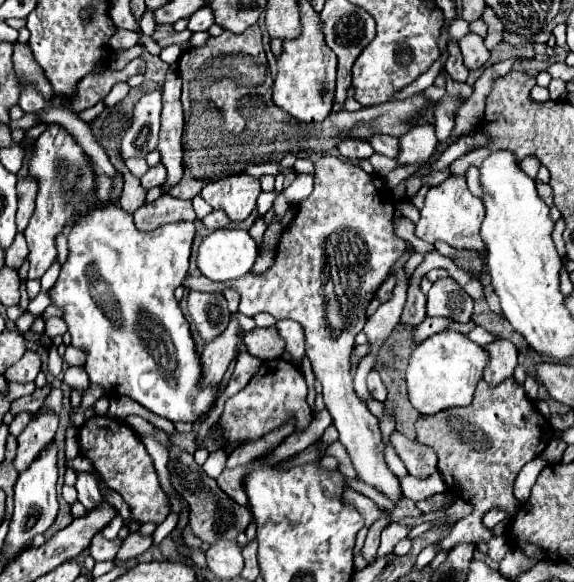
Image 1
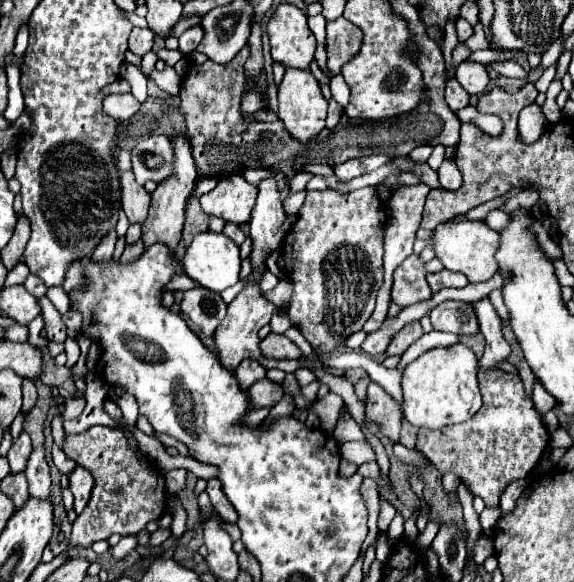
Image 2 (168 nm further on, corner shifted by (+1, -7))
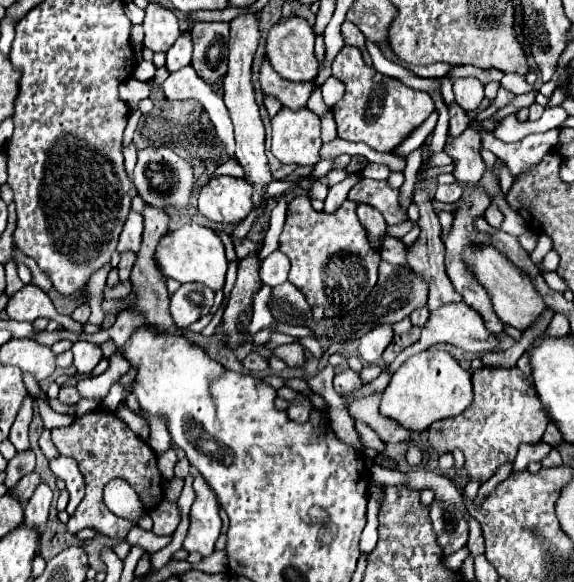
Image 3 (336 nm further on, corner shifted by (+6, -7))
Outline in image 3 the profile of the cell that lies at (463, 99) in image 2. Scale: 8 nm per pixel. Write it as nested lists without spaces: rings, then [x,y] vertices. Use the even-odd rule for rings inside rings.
[[[452,103],[448,109],[450,109],[450,129],[448,129],[448,135],[450,135],[450,137],[458,137],[458,135],[470,125],[470,119],[468,119],[468,115],[460,109],[460,105],[456,107],[456,103]]]

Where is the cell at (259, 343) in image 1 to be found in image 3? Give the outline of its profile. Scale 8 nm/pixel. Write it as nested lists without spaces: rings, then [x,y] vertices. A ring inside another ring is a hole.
[[[300,343],[280,345],[274,349],[274,353],[288,365],[288,367],[302,367],[304,365],[304,347]]]

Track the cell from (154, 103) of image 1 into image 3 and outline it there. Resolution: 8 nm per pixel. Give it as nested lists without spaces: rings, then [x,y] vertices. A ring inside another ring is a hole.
[[[148,147],[148,149],[138,151],[138,163],[136,163],[132,181],[134,181],[138,195],[144,199],[144,203],[150,207],[158,207],[158,209],[168,209],[168,207],[186,209],[192,189],[196,185],[192,165],[186,163],[168,147],[158,147],[158,149]]]

